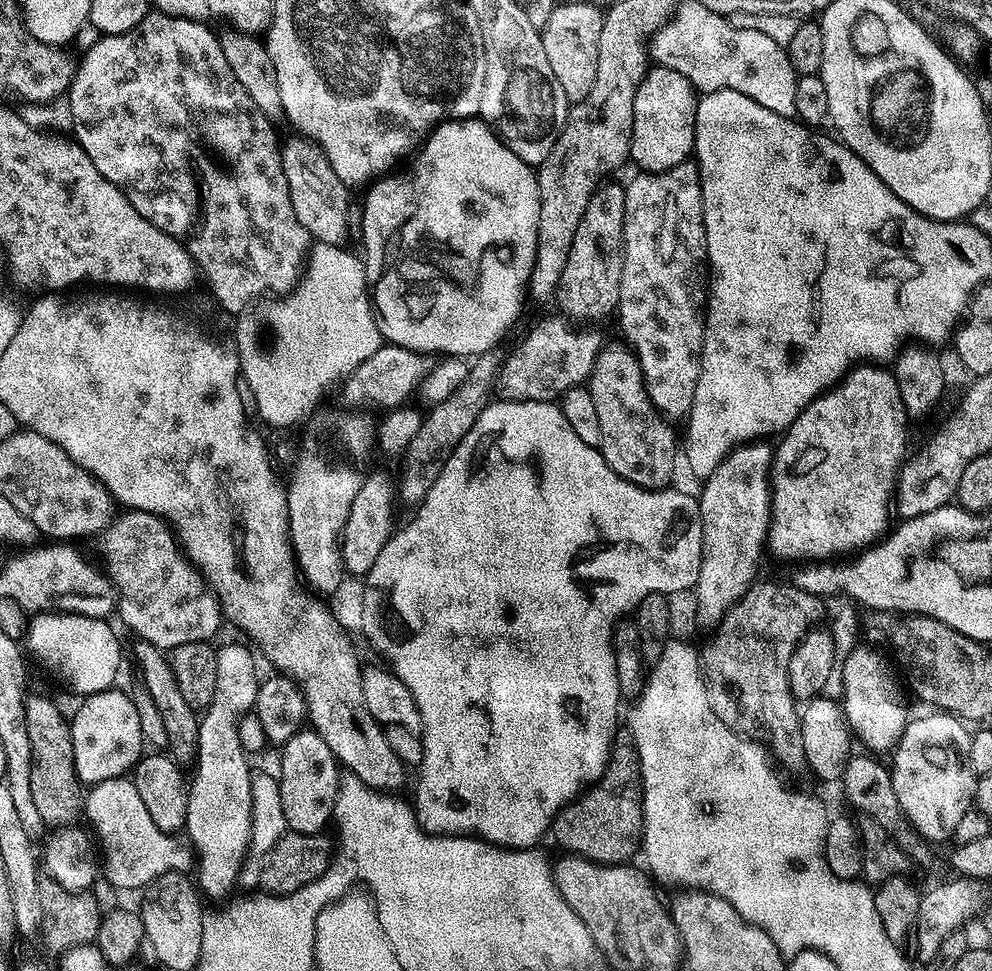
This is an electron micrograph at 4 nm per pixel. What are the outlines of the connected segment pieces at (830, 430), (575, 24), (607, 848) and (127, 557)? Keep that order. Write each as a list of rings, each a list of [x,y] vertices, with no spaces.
[[[856,366],[849,371],[848,375],[836,385],[835,388],[824,393],[823,396],[819,396],[817,400],[814,400],[810,406],[806,406],[806,410],[802,410],[802,414],[798,414],[798,418],[788,427],[788,431],[783,433],[782,439],[784,440],[779,445],[778,443],[774,448],[774,455],[772,457],[772,471],[770,473],[770,491],[772,494],[772,518],[768,526],[768,539],[766,541],[766,548],[769,553],[773,552],[780,560],[804,560],[800,562],[828,562],[833,558],[844,558],[847,552],[854,552],[852,554],[859,553],[861,550],[868,548],[877,543],[889,531],[890,523],[888,524],[888,508],[890,512],[890,505],[894,500],[894,493],[897,491],[898,477],[900,469],[909,455],[908,452],[908,423],[910,423],[910,417],[906,406],[902,402],[902,394],[898,390],[898,382],[896,381],[895,375],[891,371],[888,372],[884,366]]]
[[[557,3],[542,29],[546,58],[570,102],[584,100],[598,78],[598,42],[602,38],[604,12],[592,4]]]
[[[624,726],[619,729],[616,733],[616,739],[612,742],[612,754],[608,762],[608,767],[604,769],[603,776],[600,777],[599,780],[595,781],[587,789],[586,794],[581,795],[579,798],[572,801],[572,803],[567,804],[559,814],[557,814],[555,820],[552,822],[552,827],[550,829],[550,836],[553,836],[554,839],[557,840],[558,843],[561,844],[562,847],[565,848],[565,853],[575,854],[577,857],[591,860],[596,864],[605,864],[605,865],[627,865],[632,855],[639,853],[642,848],[642,841],[644,839],[644,783],[640,780],[640,758],[638,756],[638,750],[636,749],[636,743],[634,742],[634,738],[632,737],[631,727]]]
[[[132,510],[132,518],[124,517],[118,528],[118,538],[112,540],[112,546],[106,550],[98,550],[103,557],[105,566],[103,571],[111,580],[118,597],[118,615],[120,620],[132,632],[141,636],[144,644],[152,644],[158,649],[168,648],[183,649],[185,646],[196,646],[200,640],[208,640],[220,628],[222,613],[220,601],[215,592],[206,586],[206,581],[194,567],[191,560],[184,555],[171,527],[165,524],[159,516],[153,516],[150,512],[138,512]]]

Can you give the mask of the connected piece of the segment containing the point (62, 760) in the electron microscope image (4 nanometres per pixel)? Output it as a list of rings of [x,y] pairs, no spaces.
[[[29,695],[24,701],[26,730],[32,747],[32,789],[34,806],[42,814],[45,825],[72,826],[82,816],[82,785],[76,776],[72,730],[66,716],[52,700]]]

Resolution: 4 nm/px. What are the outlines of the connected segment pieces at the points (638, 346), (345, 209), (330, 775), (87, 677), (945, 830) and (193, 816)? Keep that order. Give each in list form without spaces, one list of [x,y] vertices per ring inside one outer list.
[[[682,168],[680,172],[672,169],[665,172],[640,172],[644,180],[633,175],[629,184],[624,188],[626,214],[624,215],[624,242],[622,245],[622,259],[624,265],[620,271],[620,328],[626,339],[632,343],[636,356],[640,359],[640,372],[644,375],[644,384],[648,387],[647,399],[651,400],[657,409],[663,413],[680,412],[686,414],[692,409],[694,390],[700,373],[700,359],[704,345],[704,317],[706,315],[706,265],[708,264],[708,243],[706,242],[706,226],[704,225],[704,200],[700,197],[700,180],[692,180],[692,168]]]
[[[294,138],[283,143],[280,161],[290,190],[290,204],[309,237],[322,244],[343,245],[350,224],[350,190],[335,174],[332,165],[327,165],[328,155],[315,141]]]
[[[301,730],[295,732],[292,737],[282,745],[280,756],[280,772],[278,779],[282,798],[282,811],[285,815],[285,822],[291,831],[298,834],[310,834],[315,836],[325,831],[324,827],[329,827],[336,810],[336,798],[340,794],[340,785],[342,783],[341,765],[338,763],[335,754],[326,746],[326,742],[319,736],[315,730]]]
[[[36,614],[26,633],[27,651],[57,672],[81,697],[93,696],[113,687],[120,672],[120,640],[107,619],[73,614]]]
[[[938,714],[940,716],[920,716],[909,719],[905,726],[904,733],[899,744],[894,749],[890,771],[892,774],[892,785],[894,794],[898,794],[898,802],[904,811],[904,818],[911,827],[915,828],[925,841],[944,840],[955,837],[956,827],[966,814],[973,807],[976,799],[976,772],[970,766],[970,742],[972,732],[964,729],[955,715]]]
[[[228,644],[220,653],[215,653],[218,682],[214,686],[212,702],[205,711],[208,713],[199,717],[200,733],[194,765],[196,777],[193,780],[191,777],[188,790],[186,836],[196,843],[198,868],[200,864],[198,888],[205,897],[227,897],[227,892],[237,887],[239,870],[247,857],[251,838],[251,771],[249,757],[239,744],[238,730],[241,716],[256,707],[260,680],[256,676],[253,649],[244,644]]]

